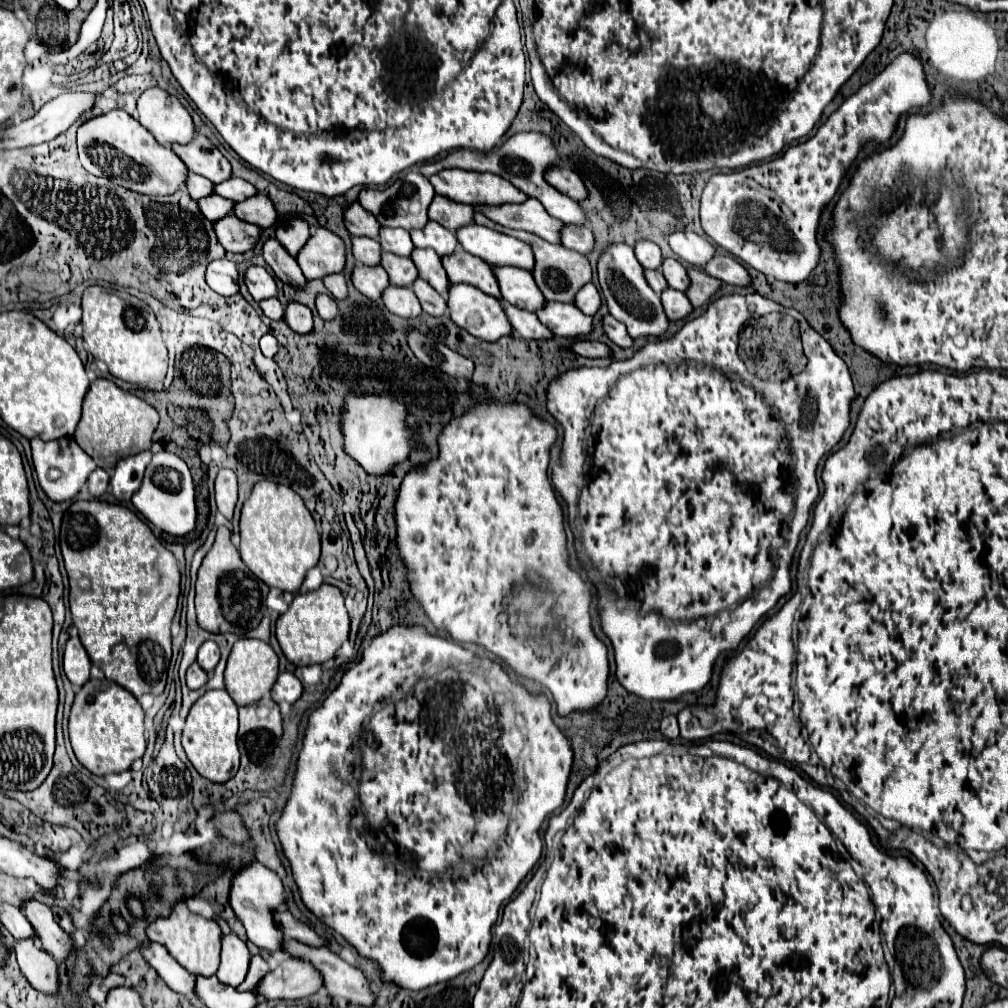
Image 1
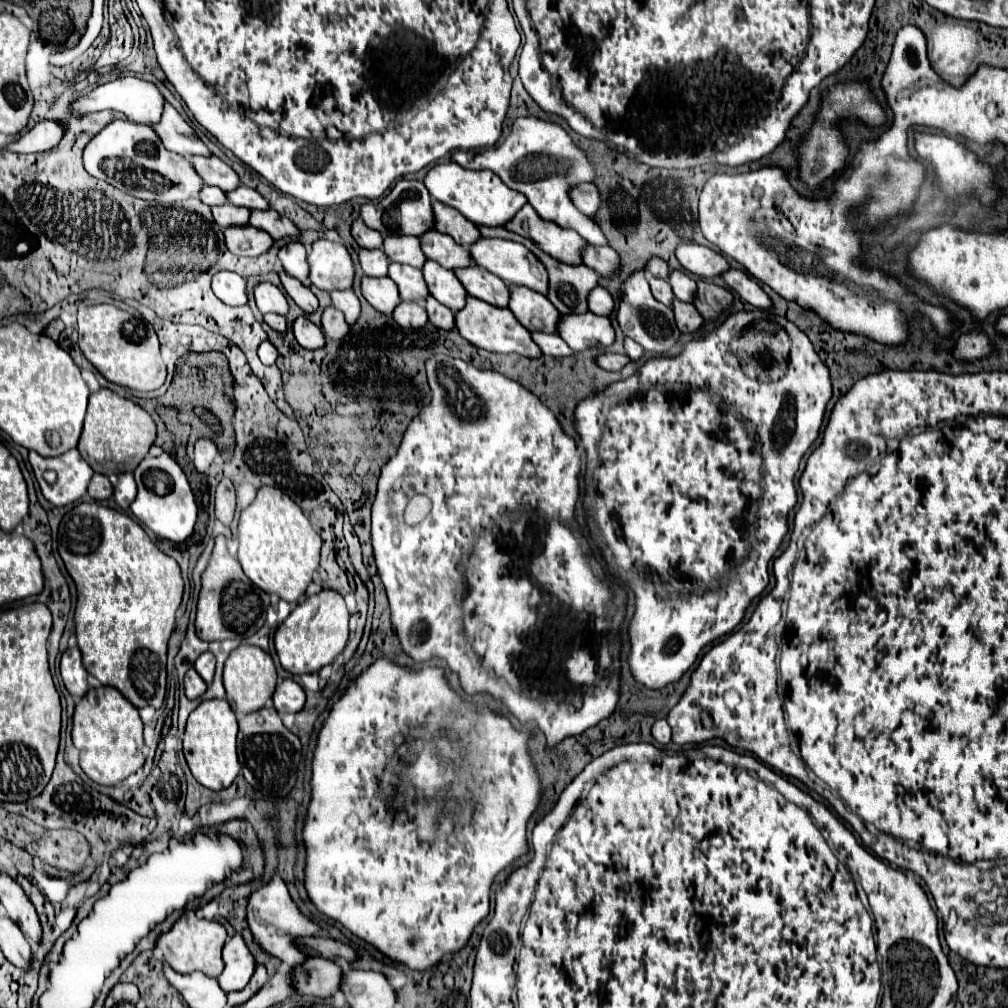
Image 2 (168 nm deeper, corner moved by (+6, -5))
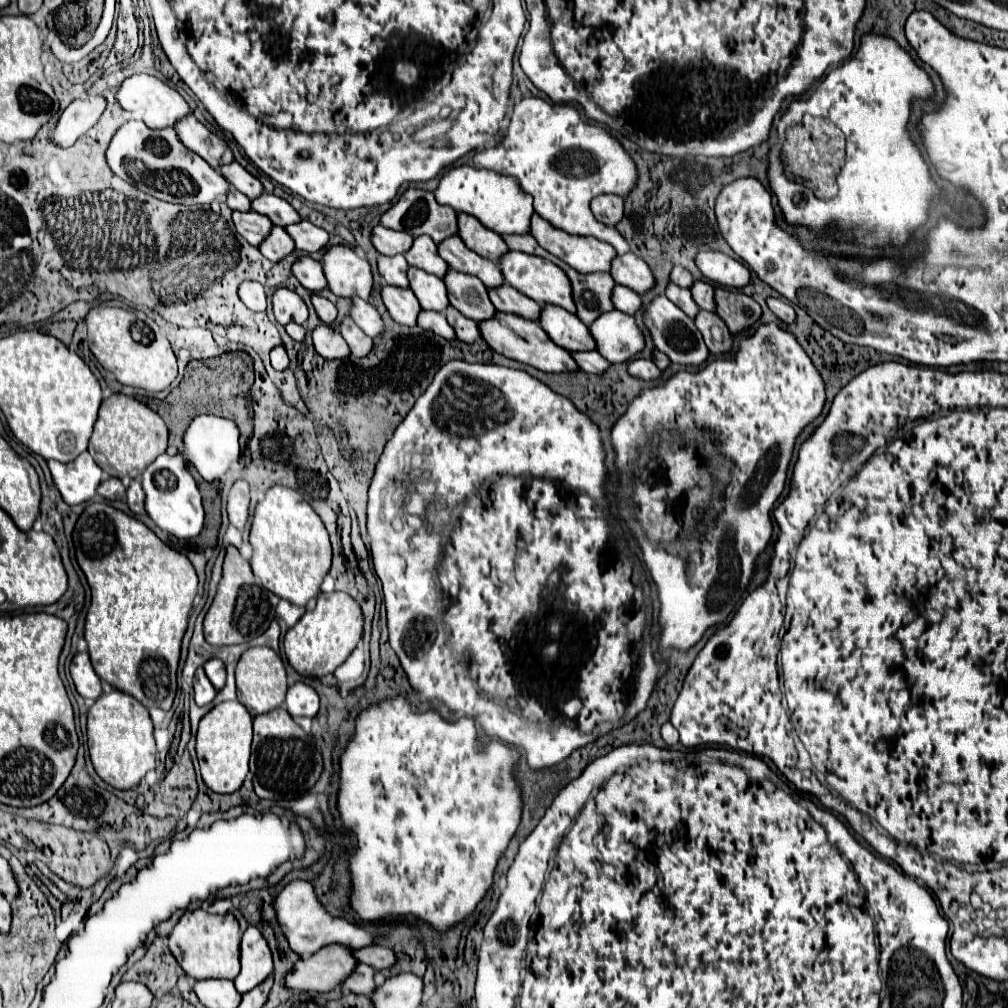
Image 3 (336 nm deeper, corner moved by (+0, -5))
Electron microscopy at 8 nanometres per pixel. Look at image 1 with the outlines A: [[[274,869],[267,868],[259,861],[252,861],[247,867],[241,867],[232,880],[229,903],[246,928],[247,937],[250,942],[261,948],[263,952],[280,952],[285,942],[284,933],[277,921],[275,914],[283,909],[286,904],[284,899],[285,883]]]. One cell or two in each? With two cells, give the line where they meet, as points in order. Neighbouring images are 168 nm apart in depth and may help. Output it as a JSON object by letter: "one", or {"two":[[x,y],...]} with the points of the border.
{"A":"one"}

